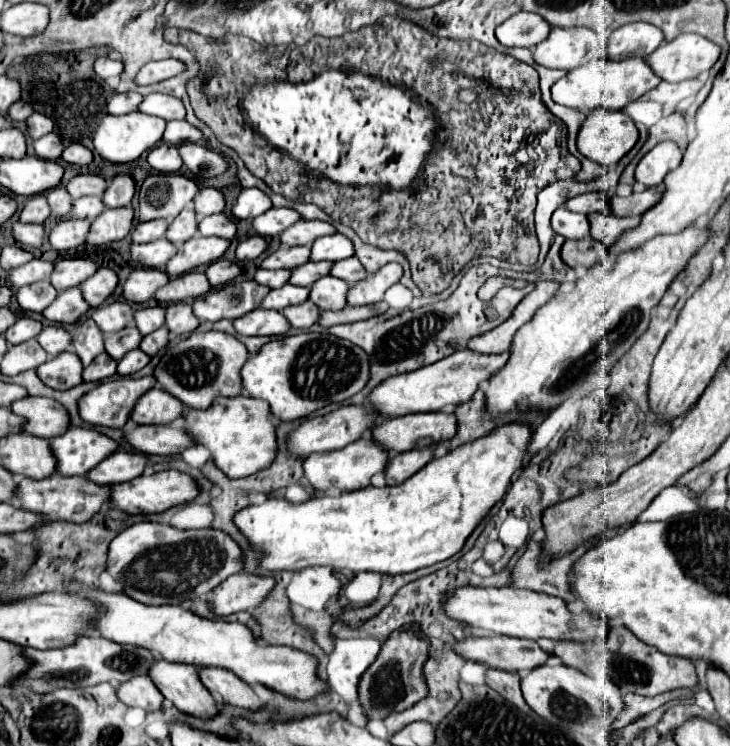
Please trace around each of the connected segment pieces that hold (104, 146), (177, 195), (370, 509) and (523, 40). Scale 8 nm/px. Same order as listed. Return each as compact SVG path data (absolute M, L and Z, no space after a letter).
M126 113L126 115L106 115L96 133L94 133L94 149L98 151L100 157L104 157L106 161L110 163L130 163L134 159L138 159L144 151L152 149L160 139L162 139L162 133L164 133L164 125L166 121L164 119L158 119L158 117L152 117L152 115L144 115L144 113Z
M150 175L138 195L140 221L174 219L198 193L192 179L182 175Z
M510 423L494 429L488 437L466 443L440 459L432 459L418 473L396 487L366 487L342 495L318 495L304 503L268 497L260 505L248 505L234 515L234 525L248 539L258 555L262 571L300 571L306 567L332 567L344 573L372 571L396 575L434 565L456 555L480 519L498 503L510 479L522 469L532 431L526 425Z
M520 11L498 25L496 39L506 47L534 47L550 31L550 25L536 13Z

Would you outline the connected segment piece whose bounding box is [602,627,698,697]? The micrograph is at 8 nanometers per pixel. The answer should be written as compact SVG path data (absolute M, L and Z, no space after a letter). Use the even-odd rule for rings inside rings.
M612 627L610 637L604 639L602 643L610 653L610 667L608 669L614 671L614 679L620 679L620 689L624 693L654 697L654 695L670 691L670 689L694 687L698 681L690 659L664 655L658 649L638 641L638 637L634 637L634 633L630 633L626 627ZM620 671L622 671L622 675L620 675Z

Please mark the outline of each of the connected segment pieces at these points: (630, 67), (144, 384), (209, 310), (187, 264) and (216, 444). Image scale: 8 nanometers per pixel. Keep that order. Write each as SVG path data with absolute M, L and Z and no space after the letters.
M640 57L624 59L624 61L612 61L612 59L592 59L582 67L576 67L566 73L560 81L552 85L552 97L556 103L574 107L582 113L592 111L594 107L604 109L622 109L626 103L640 99L646 91L654 89L660 83L660 77L644 63Z
M122 377L116 381L100 383L92 391L78 399L78 413L90 425L104 425L122 429L130 419L130 411L140 393L146 393L154 383L154 377Z
M230 281L222 289L198 297L192 303L192 311L200 321L238 319L258 309L268 291L268 287L262 287L254 281Z
M192 237L182 243L182 247L178 247L178 253L166 263L166 273L170 277L178 277L198 265L214 263L224 255L228 245L230 241L220 237Z
M244 395L214 397L208 409L196 411L184 407L184 419L186 419L184 431L194 439L196 445L204 445L210 451L214 465L230 479L258 473L260 469L268 467L276 455L276 435L274 435L276 419L270 417L266 401Z

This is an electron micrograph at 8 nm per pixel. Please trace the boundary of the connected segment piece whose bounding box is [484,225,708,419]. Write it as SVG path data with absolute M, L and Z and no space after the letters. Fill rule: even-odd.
M694 225L678 235L654 237L652 241L646 241L646 245L622 253L622 257L616 259L612 269L606 269L602 265L588 269L586 275L576 281L576 287L570 293L552 297L544 307L540 307L534 319L524 327L520 327L518 333L514 335L506 365L488 379L484 401L490 419L500 415L502 411L518 409L520 403L522 403L522 411L534 409L540 413L548 413L558 405L562 405L566 399L570 399L600 369L614 367L632 349L638 337L648 329L652 309L664 297L670 281L684 269L688 257L694 255L704 245L706 233L708 233L706 225ZM538 343L548 343L548 345L538 351Z

